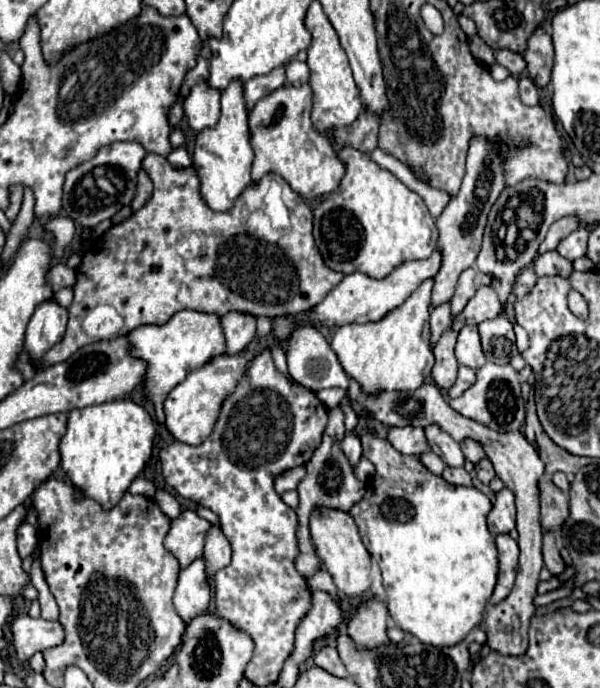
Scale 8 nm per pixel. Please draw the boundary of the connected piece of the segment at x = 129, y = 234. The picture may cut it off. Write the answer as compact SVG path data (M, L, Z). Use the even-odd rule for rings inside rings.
M147 153L147 157L143 159L143 169L149 173L155 185L153 197L147 201L147 205L141 211L133 213L123 223L113 225L111 233L107 231L103 237L99 237L93 249L83 255L83 261L81 261L83 267L77 269L75 299L73 299L73 305L69 307L67 333L63 341L59 341L51 351L45 353L43 367L67 361L67 357L71 357L71 353L75 353L81 347L81 321L87 311L103 303L117 307L117 313L125 321L121 329L121 333L125 335L131 329L145 323L163 325L179 309L215 313L217 317L223 317L223 313L229 313L229 311L239 311L253 317L297 315L305 309L315 307L319 301L323 301L323 297L343 279L341 273L331 271L323 263L315 247L315 241L311 235L313 211L309 209L305 200L295 195L287 182L278 175L270 173L261 179L259 185L249 185L249 189L243 191L243 197L235 201L231 211L215 213L201 201L199 177L193 167L173 169L165 157ZM191 231L195 231L203 239L203 243L195 257L185 259L179 255L177 245L179 245L179 239Z

